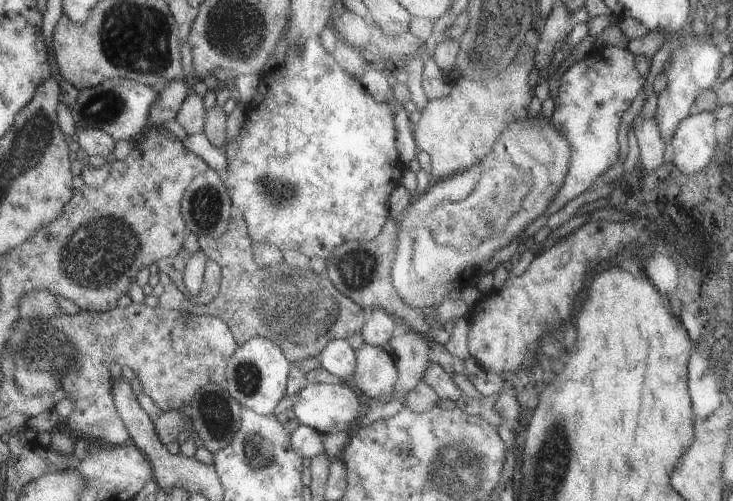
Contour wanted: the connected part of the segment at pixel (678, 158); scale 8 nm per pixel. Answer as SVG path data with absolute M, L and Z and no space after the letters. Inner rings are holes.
M699 112L695 116L683 118L679 122L671 146L673 158L671 164L681 174L693 174L705 170L705 166L715 158L717 142L715 142L715 116L711 112Z

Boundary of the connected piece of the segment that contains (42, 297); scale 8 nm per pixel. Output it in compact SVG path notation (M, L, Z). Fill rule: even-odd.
M31 290L17 300L17 306L21 320L47 320L61 314L55 294L49 290Z

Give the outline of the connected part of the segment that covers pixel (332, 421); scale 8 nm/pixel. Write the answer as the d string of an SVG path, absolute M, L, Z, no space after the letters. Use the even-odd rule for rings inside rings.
M333 340L329 342L323 352L317 356L323 370L329 374L341 378L341 384L307 384L303 390L299 390L293 396L293 414L301 422L301 426L311 426L319 434L339 434L339 432L353 432L359 426L359 420L363 416L363 406L353 392L353 386L349 384L355 374L355 350L345 340Z

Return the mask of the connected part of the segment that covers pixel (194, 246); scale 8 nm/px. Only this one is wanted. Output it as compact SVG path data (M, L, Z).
M187 232L185 240L183 240L183 246L179 248L179 252L173 254L173 256L161 258L161 260L155 264L157 270L159 270L159 274L171 278L171 284L177 286L179 292L183 292L185 296L191 296L191 294L189 294L189 290L183 286L181 276L183 276L183 270L185 270L187 260L189 260L193 254L197 254L199 250L201 250L201 246L199 246L199 238L197 238L195 234L189 234L189 232Z

